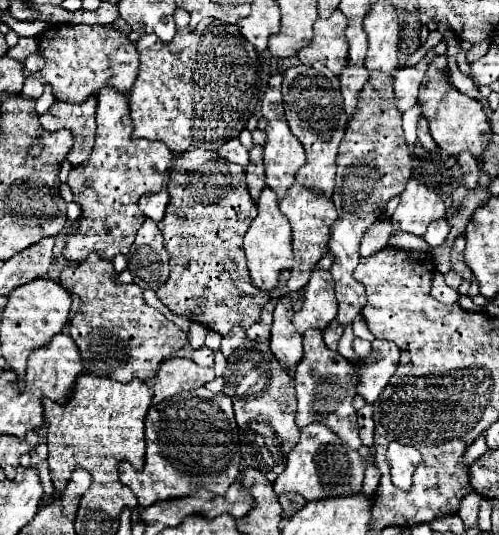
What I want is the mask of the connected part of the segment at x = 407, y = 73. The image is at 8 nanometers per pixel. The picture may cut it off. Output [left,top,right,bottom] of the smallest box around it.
[395,58,429,112]

